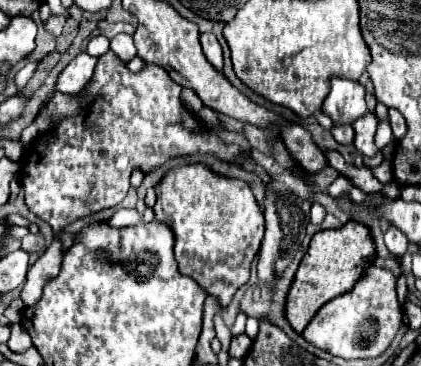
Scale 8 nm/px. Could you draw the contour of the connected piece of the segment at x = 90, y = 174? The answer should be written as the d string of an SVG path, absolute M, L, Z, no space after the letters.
M107 52L97 60L95 74L79 92L79 98L79 114L57 118L53 128L37 136L23 156L21 186L25 206L43 218L55 234L51 248L29 268L21 290L25 308L39 302L43 286L61 270L61 232L83 216L121 204L135 168L149 174L171 158L193 154L213 154L229 164L239 164L239 158L247 156L247 150L235 142L225 144L211 128L199 122L195 112L183 106L181 86L161 66L147 64L143 72L133 74L125 62L113 56L113 52Z

